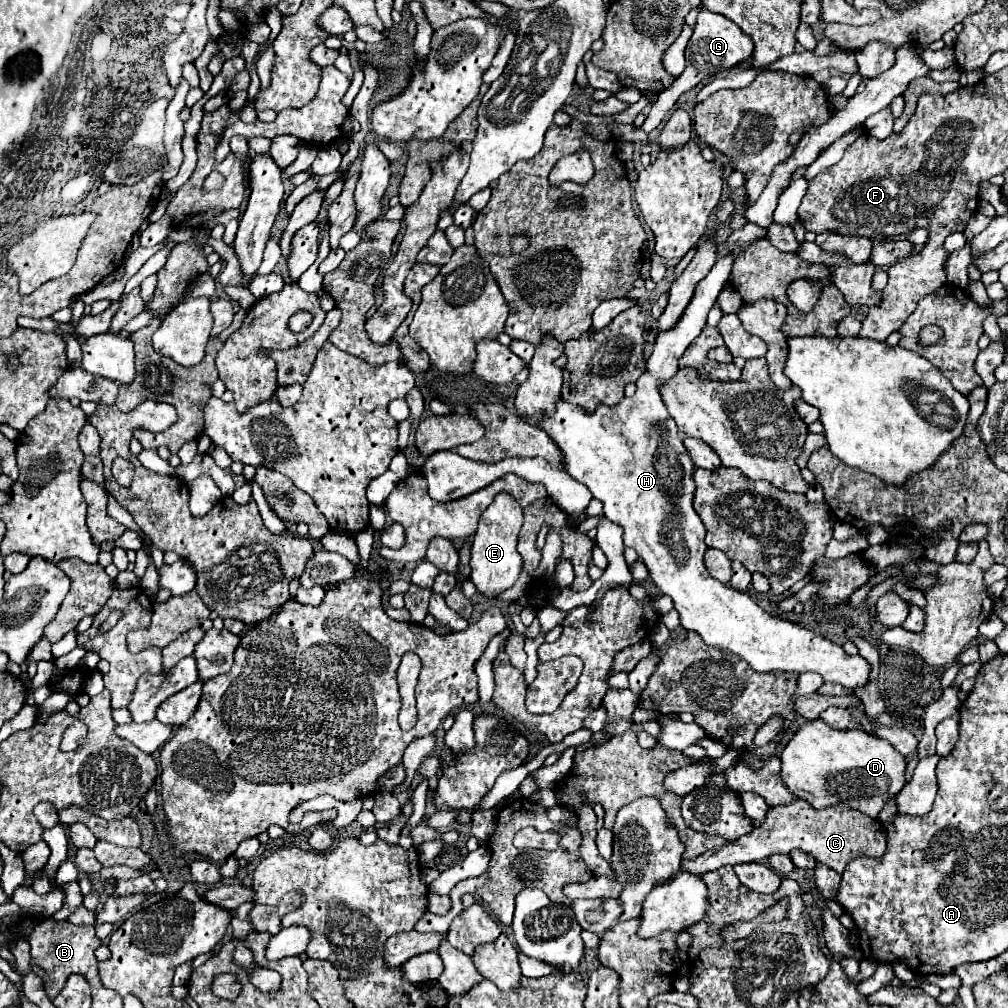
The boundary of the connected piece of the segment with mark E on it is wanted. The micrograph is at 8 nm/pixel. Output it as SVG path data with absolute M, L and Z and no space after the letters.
M498 493L480 517L480 523L472 541L470 567L472 567L472 583L482 595L490 599L510 589L518 581L518 575L522 571L522 557L516 551L516 543L518 543L518 533L522 523L524 523L522 507L516 501L512 501L512 497L506 493Z

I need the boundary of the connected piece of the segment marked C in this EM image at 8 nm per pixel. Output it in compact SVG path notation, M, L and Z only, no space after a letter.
M794 799L788 805L770 807L764 817L764 823L758 825L752 831L752 835L744 835L734 843L726 843L718 851L706 851L704 855L692 861L682 861L680 871L688 871L692 875L704 875L724 865L762 861L764 857L770 857L774 853L790 853L792 849L802 849L810 853L816 861L842 873L844 867L856 857L862 857L862 855L882 857L884 855L886 835L882 833L880 825L882 825L880 821L870 819L864 813L852 807L844 807L840 803L832 807L824 807L824 809L812 809L806 801Z

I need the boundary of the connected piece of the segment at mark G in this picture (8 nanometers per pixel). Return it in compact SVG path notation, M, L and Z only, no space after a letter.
M702 9L698 13L696 29L686 47L686 71L668 89L660 91L658 101L652 105L652 109L640 129L646 133L654 131L664 121L666 113L672 109L672 105L678 101L678 97L682 93L696 87L700 81L704 81L704 77L714 77L718 73L718 69L730 69L734 65L740 65L742 61L746 61L752 55L752 51L754 51L752 39L746 33L742 33L742 29L734 21L728 21L726 17L722 17L718 13L710 13L708 9Z

